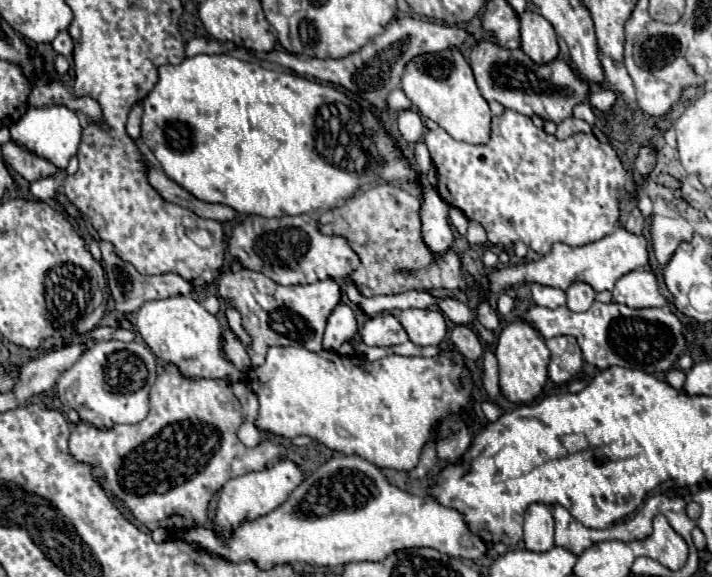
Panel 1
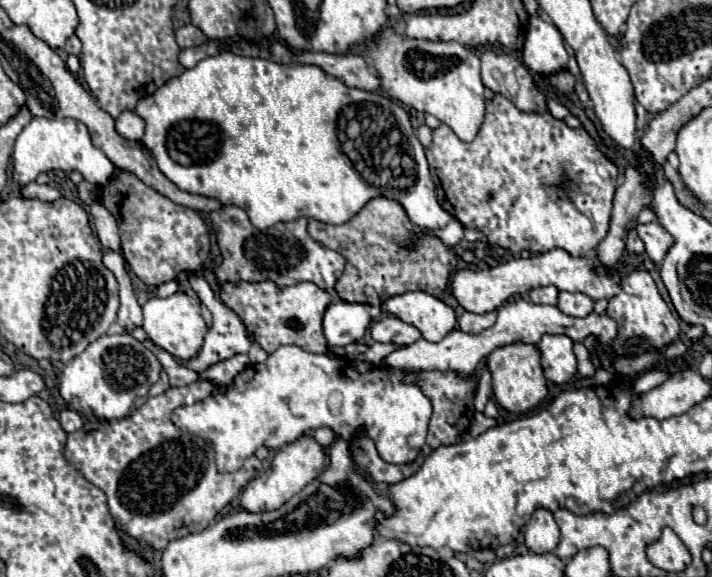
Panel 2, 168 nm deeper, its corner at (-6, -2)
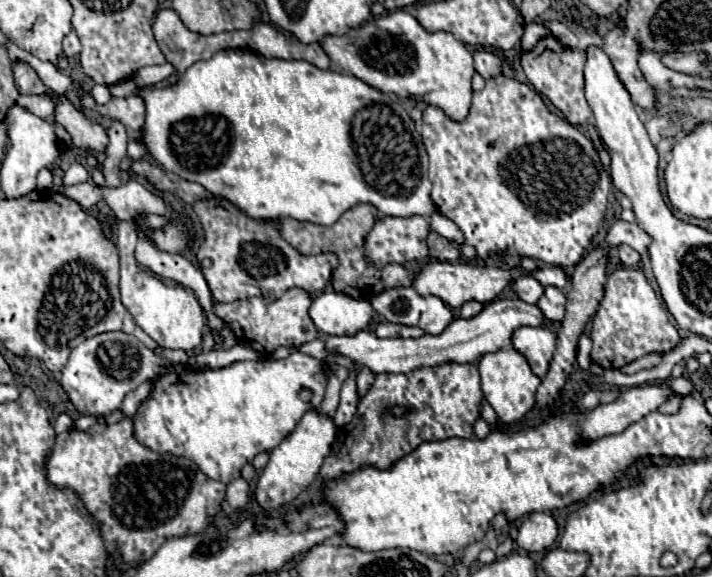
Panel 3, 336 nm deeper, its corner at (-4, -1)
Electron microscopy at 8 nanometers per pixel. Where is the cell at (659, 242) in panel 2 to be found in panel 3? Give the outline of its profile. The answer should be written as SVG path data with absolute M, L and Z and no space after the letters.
M613 221L613 225L605 233L605 245L607 247L619 247L619 245L629 245L641 255L647 253L649 245L649 235L637 227L637 223L627 223L627 221Z

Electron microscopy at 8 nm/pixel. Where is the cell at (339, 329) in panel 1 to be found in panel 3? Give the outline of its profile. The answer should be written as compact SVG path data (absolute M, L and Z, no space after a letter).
M323 291L309 307L309 317L325 335L355 335L371 321L371 303L345 293Z

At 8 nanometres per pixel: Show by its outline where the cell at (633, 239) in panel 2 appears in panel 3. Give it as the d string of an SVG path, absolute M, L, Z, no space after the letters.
M621 245L621 247L619 247L619 259L621 259L621 263L623 263L625 267L633 267L633 265L639 263L639 253L633 251L631 247Z

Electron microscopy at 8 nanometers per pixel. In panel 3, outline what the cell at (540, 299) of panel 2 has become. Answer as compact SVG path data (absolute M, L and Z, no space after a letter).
M521 275L519 279L515 279L511 283L513 293L517 293L517 297L525 303L537 303L537 299L541 297L543 285L533 277L533 275Z

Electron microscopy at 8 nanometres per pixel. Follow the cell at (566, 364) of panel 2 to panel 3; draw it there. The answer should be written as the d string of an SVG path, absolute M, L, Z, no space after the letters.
M519 327L513 331L511 345L515 351L525 355L531 371L537 377L543 377L549 369L557 335L543 327Z

